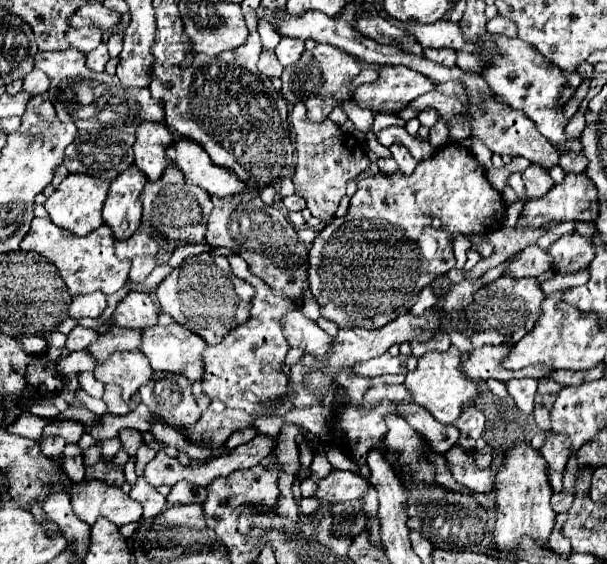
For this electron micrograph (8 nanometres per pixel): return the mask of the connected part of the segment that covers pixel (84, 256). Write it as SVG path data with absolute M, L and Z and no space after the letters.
M34 217L28 235L20 243L20 249L36 251L42 257L46 257L52 265L56 265L60 277L66 283L66 291L72 297L94 291L102 291L106 295L116 293L120 287L124 287L130 271L130 261L122 261L114 255L114 235L108 225L98 227L86 237L76 237L70 231L56 227L50 219Z

